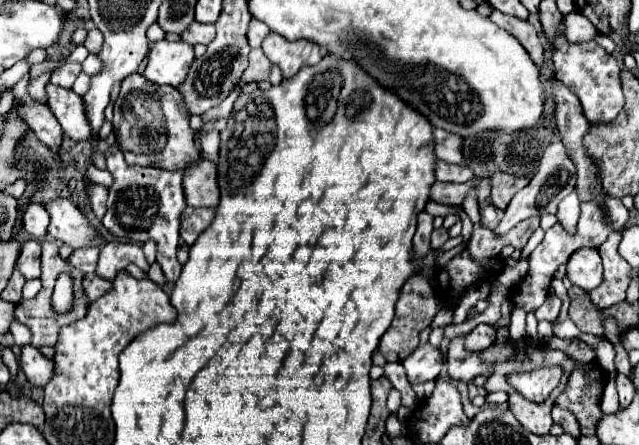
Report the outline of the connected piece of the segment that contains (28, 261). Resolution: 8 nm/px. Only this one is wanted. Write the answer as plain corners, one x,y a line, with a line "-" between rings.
28,239
22,243
22,251
20,251
16,269
26,279
40,277
40,243
36,239

